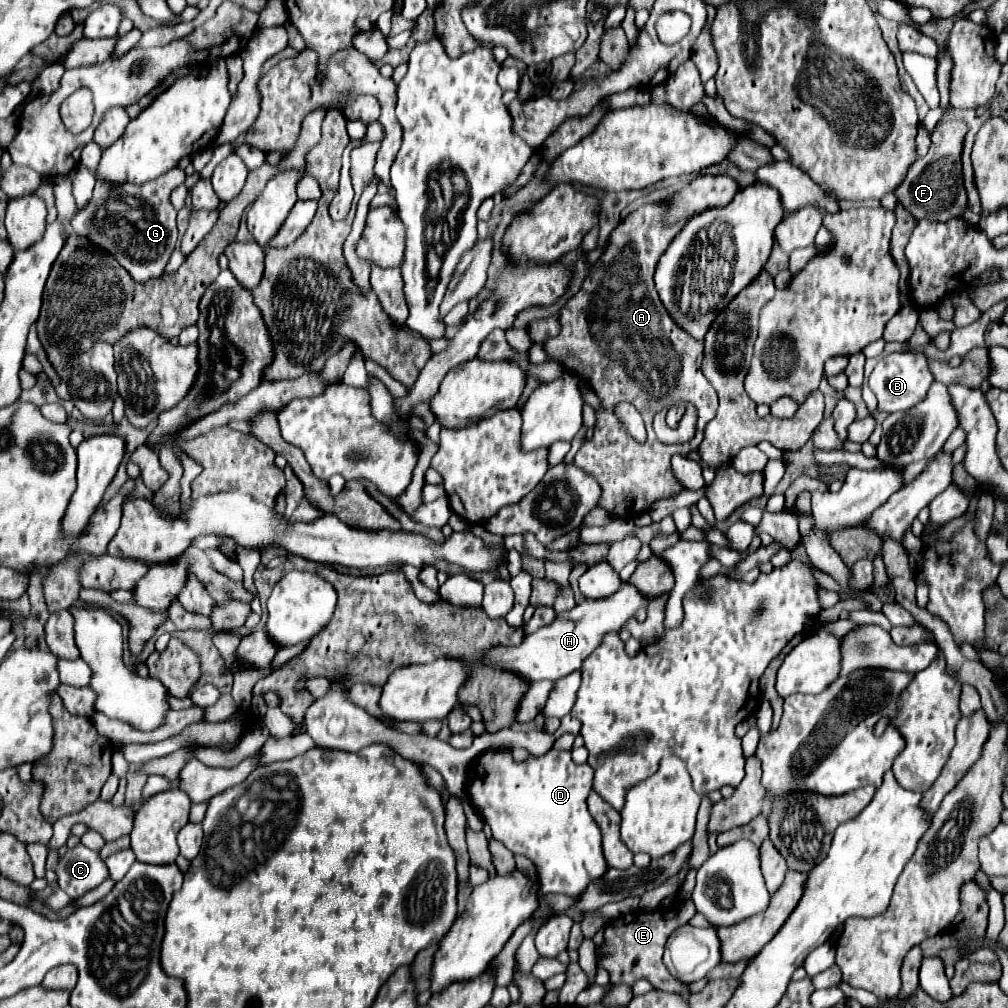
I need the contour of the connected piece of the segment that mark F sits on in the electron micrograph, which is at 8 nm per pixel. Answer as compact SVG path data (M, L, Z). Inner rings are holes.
M940 121L932 133L932 145L926 157L916 159L912 169L908 169L904 181L894 189L896 199L912 213L916 219L948 221L960 217L966 209L966 189L962 183L962 141L968 125L962 121Z

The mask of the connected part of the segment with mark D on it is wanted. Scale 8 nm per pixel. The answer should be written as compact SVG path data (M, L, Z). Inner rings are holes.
M554 747L540 757L530 755L526 761L516 761L510 751L490 749L472 763L470 771L476 777L468 779L466 785L472 807L484 819L484 823L490 825L496 841L504 843L514 855L524 855L536 865L542 893L564 893L576 897L592 879L598 879L606 873L608 863L602 855L600 827L586 807L594 775L590 765L574 765L574 761L570 759L570 751L558 751Z

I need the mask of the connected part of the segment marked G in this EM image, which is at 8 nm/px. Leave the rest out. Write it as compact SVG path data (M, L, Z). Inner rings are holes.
M178 167L140 187L132 183L108 185L108 181L98 181L92 199L72 219L72 229L76 235L92 239L92 243L110 251L114 257L122 257L120 263L134 281L144 283L156 279L164 273L178 240L177 211L170 203L170 193L182 183L184 171Z

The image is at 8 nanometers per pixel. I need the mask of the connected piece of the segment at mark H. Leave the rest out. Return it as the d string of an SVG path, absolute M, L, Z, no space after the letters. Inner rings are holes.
M624 581L622 587L612 593L612 597L600 597L598 601L588 601L576 605L574 609L556 615L554 623L548 627L538 629L532 635L526 635L522 645L518 647L492 647L484 661L494 665L494 667L504 667L508 671L514 671L522 675L528 681L540 681L540 679L550 679L558 681L560 677L570 675L572 671L580 669L584 659L596 651L596 645L608 635L608 633L620 633L620 629L626 627L630 619L636 617L640 609L648 609L650 597L640 593L630 581Z

